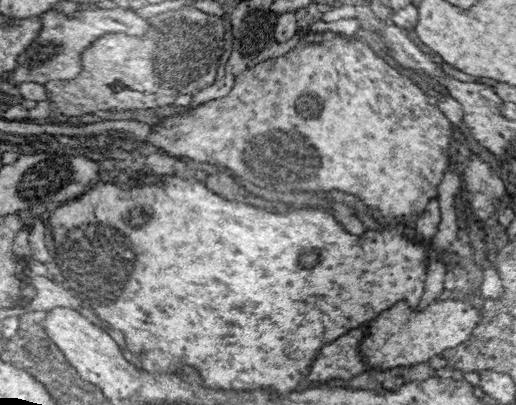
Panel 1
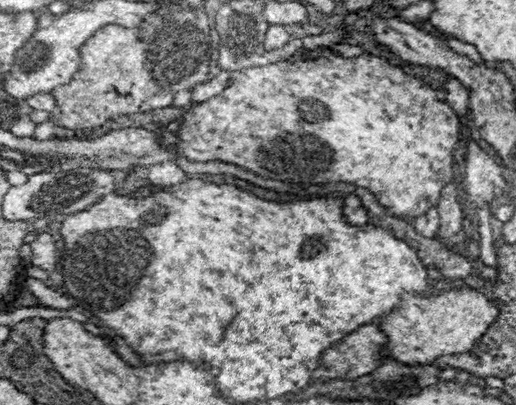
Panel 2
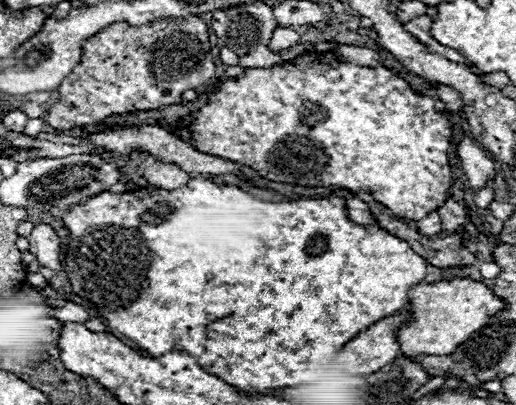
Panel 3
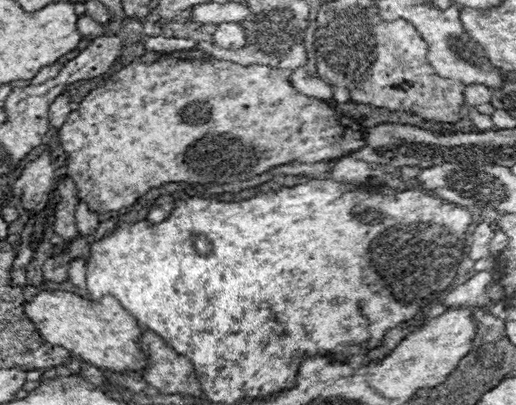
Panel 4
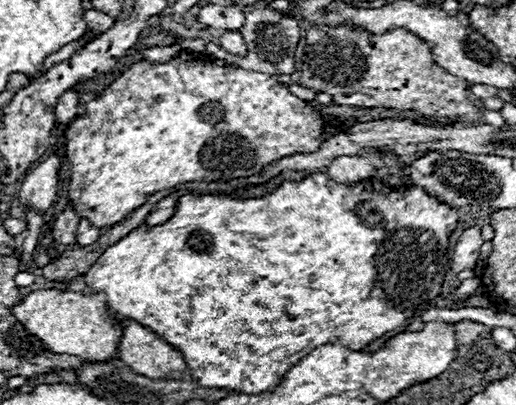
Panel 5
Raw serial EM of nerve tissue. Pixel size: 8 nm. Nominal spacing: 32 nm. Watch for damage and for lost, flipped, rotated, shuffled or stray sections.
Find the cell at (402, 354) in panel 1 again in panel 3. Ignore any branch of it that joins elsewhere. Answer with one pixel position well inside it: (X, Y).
(445, 314)

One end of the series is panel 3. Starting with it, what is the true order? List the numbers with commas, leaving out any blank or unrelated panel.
3, 5, 2, 4, 1

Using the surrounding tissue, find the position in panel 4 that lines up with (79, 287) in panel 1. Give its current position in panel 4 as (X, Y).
(440, 284)

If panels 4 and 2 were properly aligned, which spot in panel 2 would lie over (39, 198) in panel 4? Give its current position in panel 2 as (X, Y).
(476, 199)

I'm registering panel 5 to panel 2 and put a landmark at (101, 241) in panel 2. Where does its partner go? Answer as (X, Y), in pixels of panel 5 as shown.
(420, 241)

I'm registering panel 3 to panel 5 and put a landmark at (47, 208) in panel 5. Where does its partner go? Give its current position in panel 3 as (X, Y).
(470, 193)

